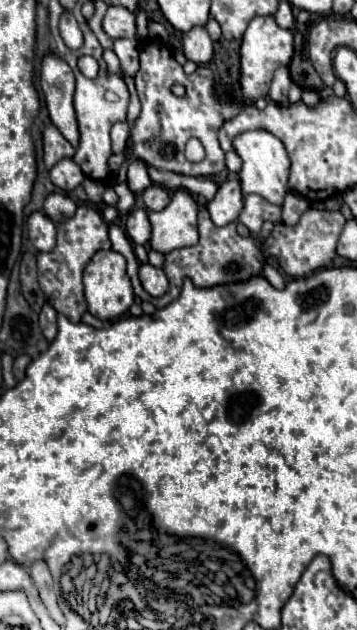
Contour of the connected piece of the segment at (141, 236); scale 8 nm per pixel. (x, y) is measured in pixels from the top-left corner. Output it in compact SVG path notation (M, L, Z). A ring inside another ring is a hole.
M132 210L126 218L126 232L134 244L146 244L150 240L150 222L146 220L146 210Z

